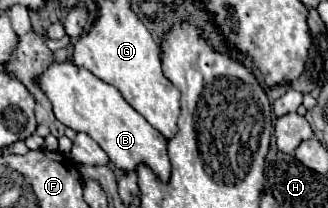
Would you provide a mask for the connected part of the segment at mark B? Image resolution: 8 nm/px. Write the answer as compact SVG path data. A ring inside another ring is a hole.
M56 62L50 66L50 70L40 76L40 86L48 94L56 118L64 126L76 132L86 132L90 138L94 138L116 168L136 172L140 164L148 164L160 182L170 180L166 138L154 126L150 126L148 120L138 114L114 86L102 82L92 72L78 68L72 62Z

